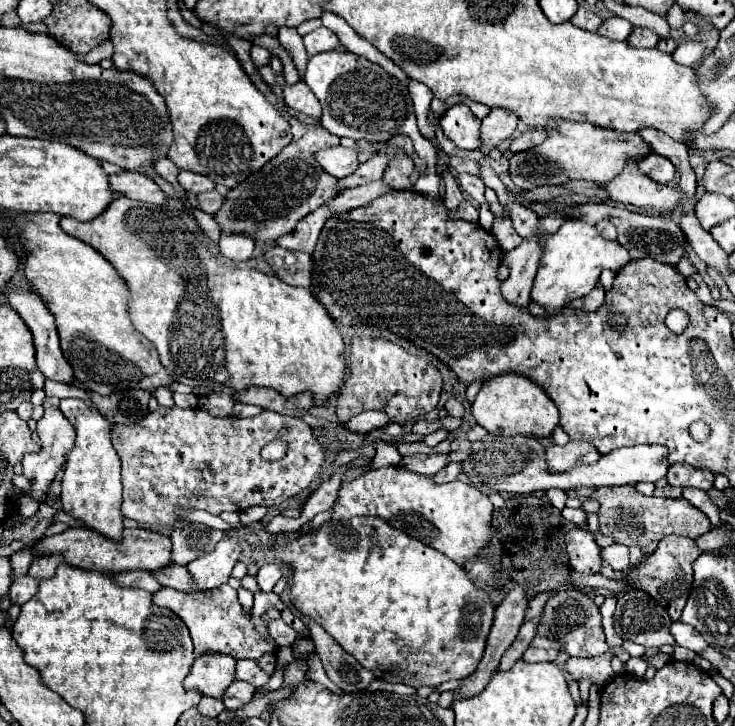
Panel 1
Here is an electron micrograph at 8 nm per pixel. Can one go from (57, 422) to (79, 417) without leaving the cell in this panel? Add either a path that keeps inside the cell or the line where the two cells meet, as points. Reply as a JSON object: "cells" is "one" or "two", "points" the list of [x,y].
{"cells":"two","points":[[60,399],[60,410],[64,413],[64,416],[68,418],[70,424],[72,424],[72,426],[75,428],[74,447],[68,452],[63,467]]}

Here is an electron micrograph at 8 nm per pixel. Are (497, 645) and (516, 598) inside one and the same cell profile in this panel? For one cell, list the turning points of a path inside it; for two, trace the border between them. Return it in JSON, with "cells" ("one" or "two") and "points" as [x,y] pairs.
{"cells":"one","points":[[502,619]]}

